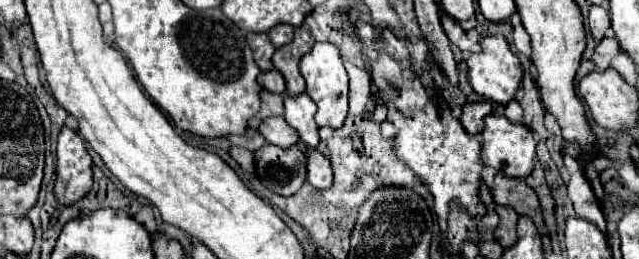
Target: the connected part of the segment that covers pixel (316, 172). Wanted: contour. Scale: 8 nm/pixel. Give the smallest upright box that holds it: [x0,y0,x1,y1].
[308,150,332,190]

